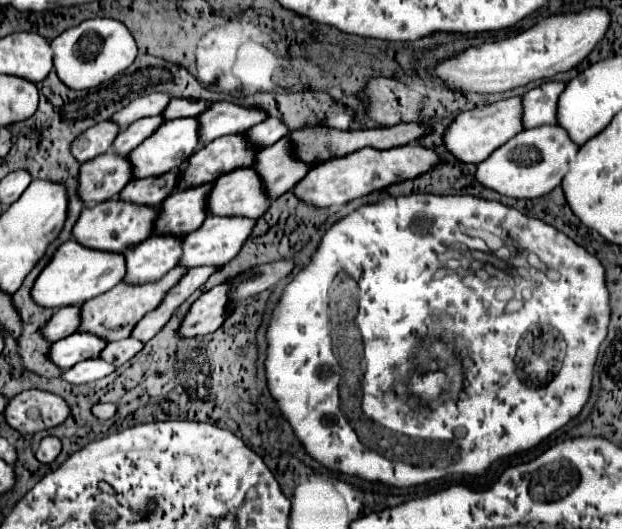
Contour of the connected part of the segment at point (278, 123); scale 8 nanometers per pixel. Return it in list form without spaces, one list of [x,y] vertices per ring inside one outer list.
[[[267,118],[265,122],[261,122],[249,130],[249,136],[253,136],[253,140],[257,140],[257,144],[267,144],[267,146],[287,134],[289,134],[289,128],[279,118]]]

